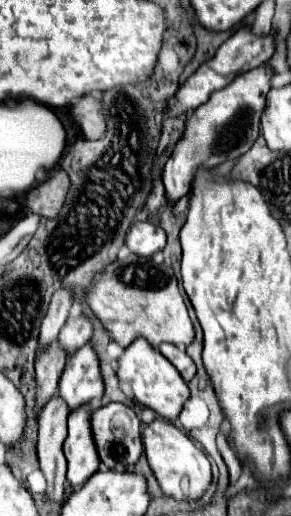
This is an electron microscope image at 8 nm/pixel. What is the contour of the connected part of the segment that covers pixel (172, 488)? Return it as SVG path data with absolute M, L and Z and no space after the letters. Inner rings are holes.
M155 418L143 428L143 444L149 466L165 496L175 500L199 500L211 486L211 464L203 450L199 450L175 424Z

